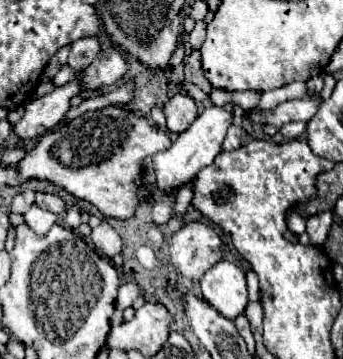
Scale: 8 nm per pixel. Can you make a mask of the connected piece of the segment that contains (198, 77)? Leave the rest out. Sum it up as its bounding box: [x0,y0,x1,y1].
[185,50,213,92]

